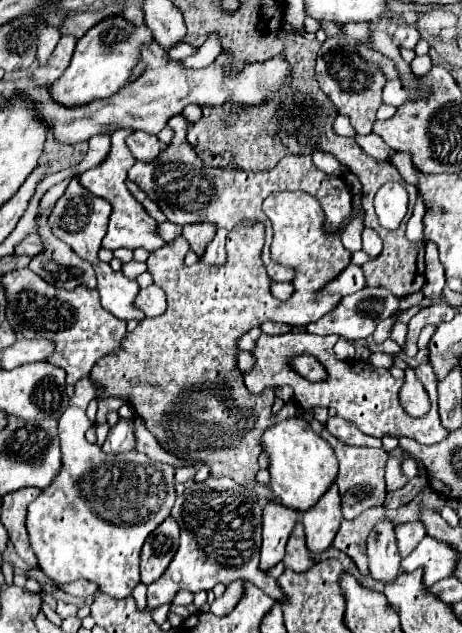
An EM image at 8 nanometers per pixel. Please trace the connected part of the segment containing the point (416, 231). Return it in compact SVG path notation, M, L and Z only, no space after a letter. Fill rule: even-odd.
M420 192L417 193L416 207L414 207L414 215L410 217L408 225L406 225L406 237L416 241L424 241L424 235L422 235L422 215L424 215L424 205L420 203Z

